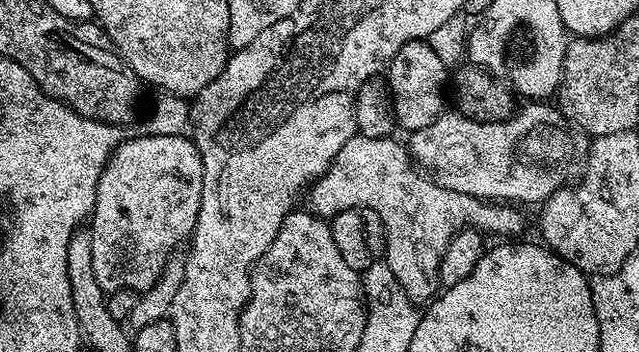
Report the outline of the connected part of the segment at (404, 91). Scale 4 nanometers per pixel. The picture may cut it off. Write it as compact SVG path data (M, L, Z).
M428 39L407 42L407 46L403 46L403 50L399 50L399 54L395 54L395 58L389 61L387 83L393 102L393 119L398 129L405 128L406 133L423 130L423 126L431 126L431 122L435 122L443 115L447 108L445 105L445 72L447 72L447 66L443 62L443 58L439 58L439 54L435 54Z

